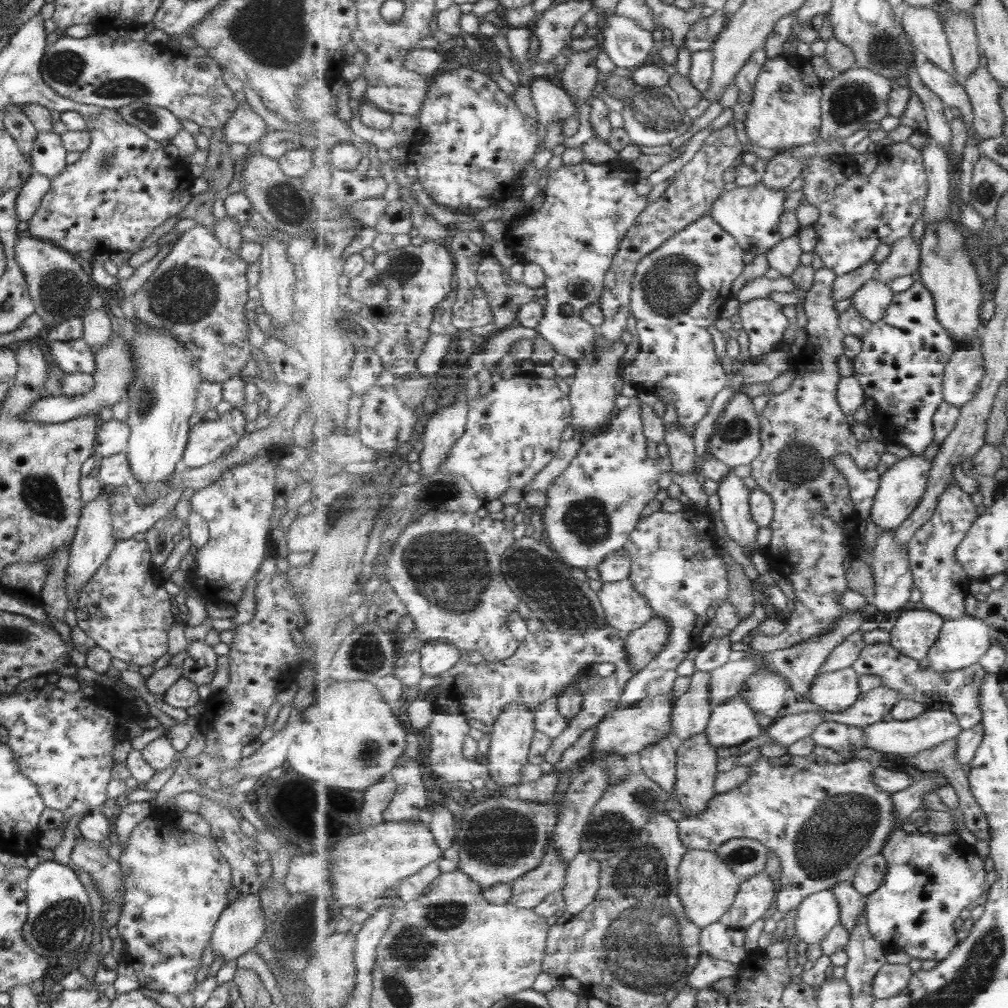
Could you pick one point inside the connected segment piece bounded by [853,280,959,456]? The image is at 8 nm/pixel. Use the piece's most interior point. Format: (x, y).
(901, 367)

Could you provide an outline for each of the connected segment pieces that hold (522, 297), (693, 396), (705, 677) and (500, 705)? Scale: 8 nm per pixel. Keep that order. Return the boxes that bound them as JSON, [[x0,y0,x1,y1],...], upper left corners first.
[[478,253,537,335],[621,215,745,436],[673,670,714,743],[430,626,637,765]]

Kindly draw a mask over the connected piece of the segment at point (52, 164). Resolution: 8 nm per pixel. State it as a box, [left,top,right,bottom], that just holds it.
[30,132,65,179]

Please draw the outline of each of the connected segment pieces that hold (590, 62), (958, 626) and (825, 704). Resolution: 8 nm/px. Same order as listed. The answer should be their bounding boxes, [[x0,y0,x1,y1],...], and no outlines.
[[562,52,599,103],[924,613,991,674],[810,667,862,712]]

